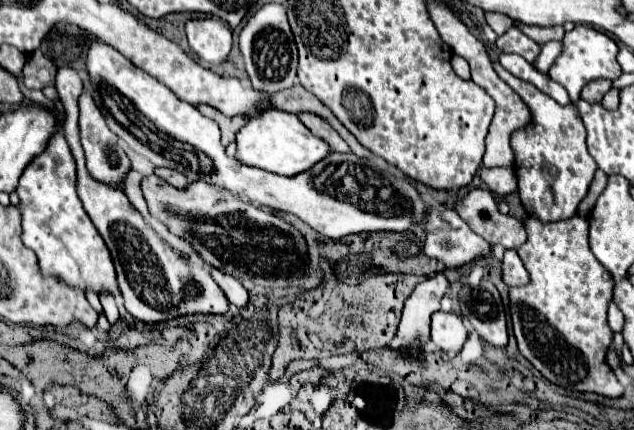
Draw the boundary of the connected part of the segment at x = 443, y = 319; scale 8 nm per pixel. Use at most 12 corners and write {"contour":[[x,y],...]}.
{"contour":[[434,312],[430,336],[440,350],[458,352],[468,338],[460,316]]}

